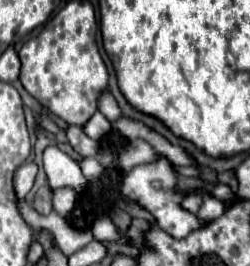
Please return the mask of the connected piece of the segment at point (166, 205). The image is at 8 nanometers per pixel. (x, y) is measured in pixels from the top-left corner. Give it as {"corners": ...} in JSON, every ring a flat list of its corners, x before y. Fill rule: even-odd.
{"corners":[[159,158,153,164,145,164,145,166,135,166,129,174,123,174,123,182,121,182,121,194,139,202,143,208,147,208,157,226,163,228,165,232,169,232,173,238,185,238,187,234,191,234,193,230,199,230,203,224,199,221,196,214,191,214,187,210,181,208,181,198,183,194,179,194,175,190,175,172,169,164,167,158]]}

